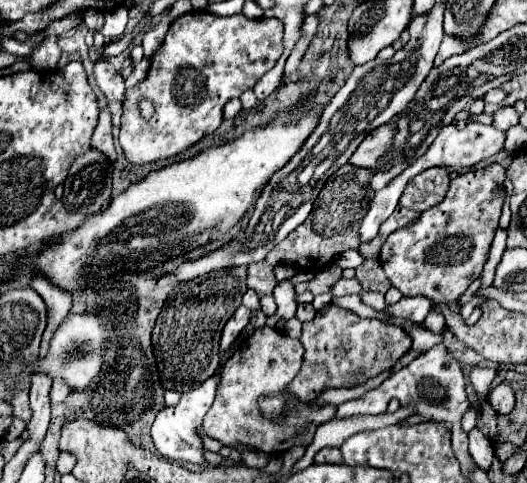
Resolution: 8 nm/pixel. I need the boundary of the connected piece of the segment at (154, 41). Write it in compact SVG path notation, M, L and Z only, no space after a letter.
M165 16L157 28L147 30L147 32L143 34L143 50L145 50L145 58L147 58L147 60L151 60L151 56L153 56L153 54L159 50L159 46L163 44L163 38L165 38L167 30L169 30L169 20L167 20L167 16Z

